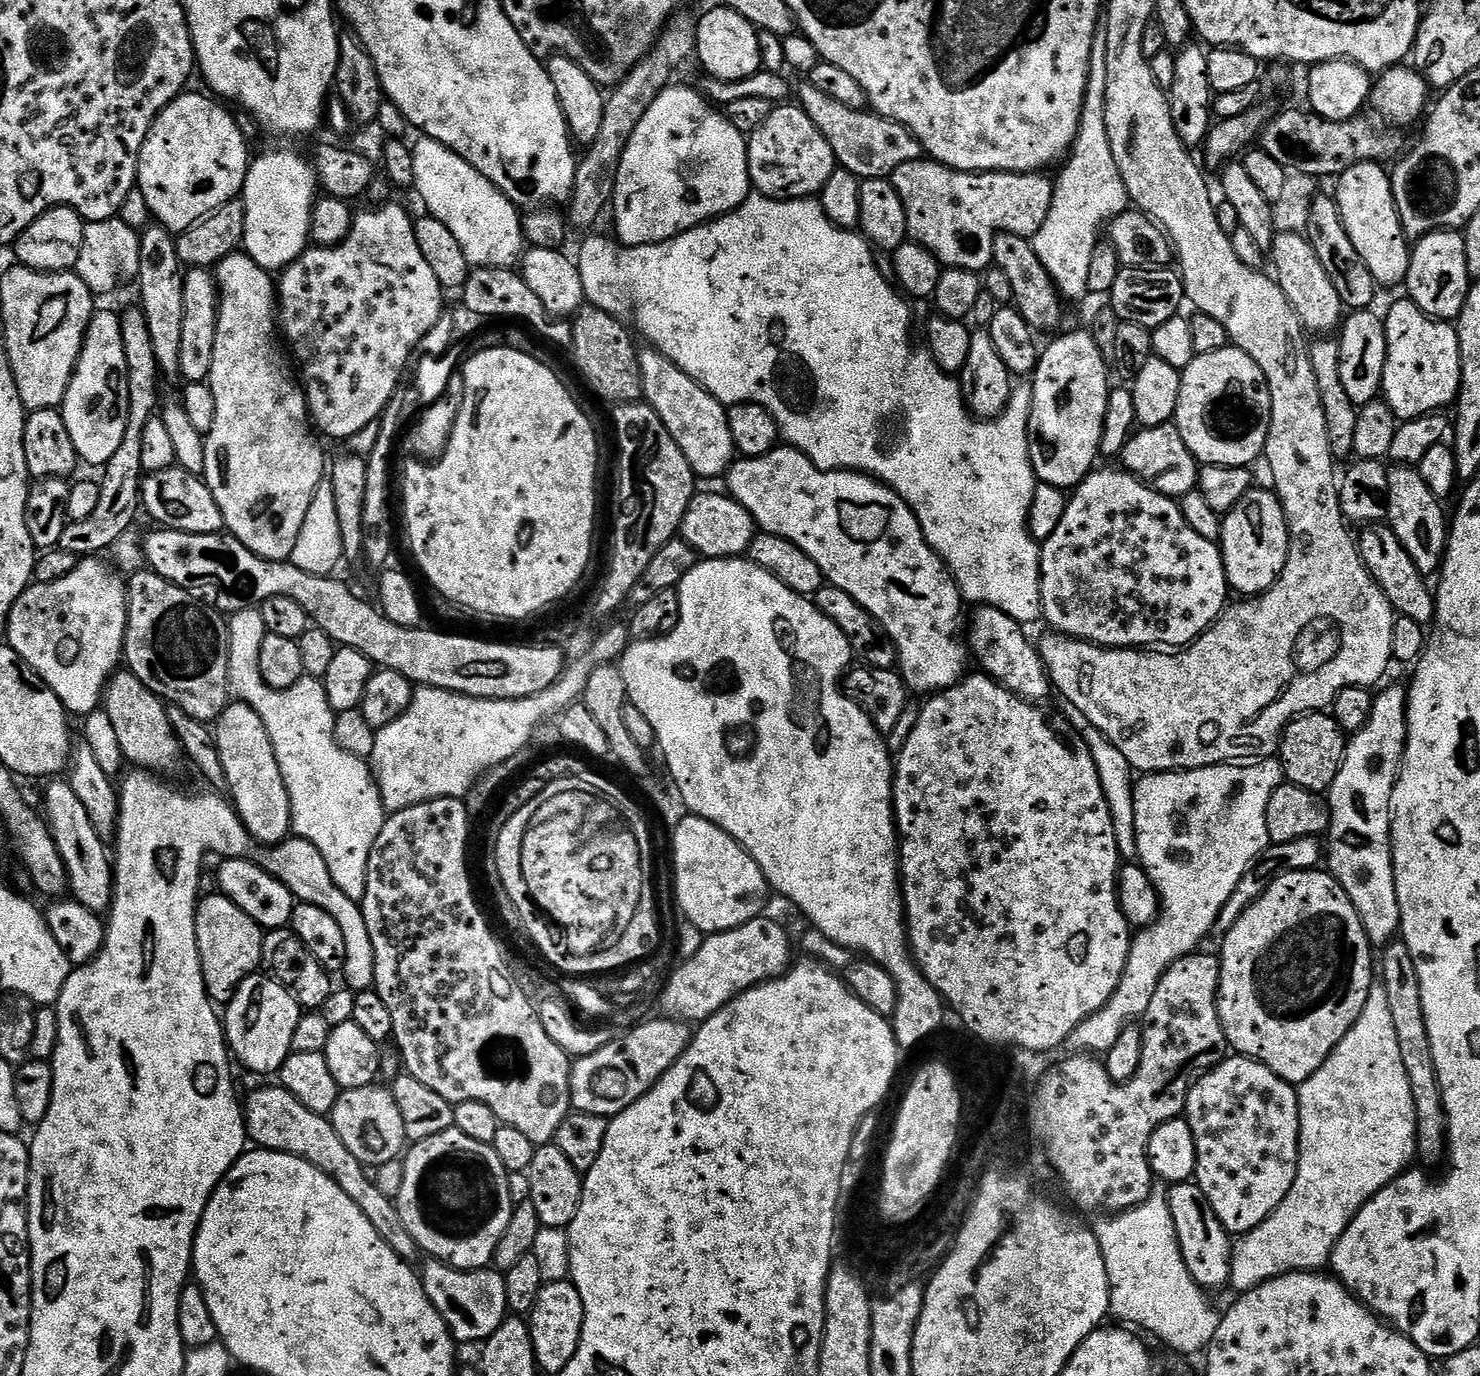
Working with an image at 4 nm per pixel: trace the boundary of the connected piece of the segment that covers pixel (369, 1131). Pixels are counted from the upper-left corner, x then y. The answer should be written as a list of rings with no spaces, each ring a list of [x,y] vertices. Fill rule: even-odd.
[[[380,1087],[341,1091],[330,1114],[334,1130],[338,1130],[338,1138],[346,1142],[346,1150],[350,1150],[350,1154],[354,1154],[354,1158],[366,1166],[379,1166],[395,1160],[406,1148],[402,1113],[398,1110],[391,1091],[387,1087]]]

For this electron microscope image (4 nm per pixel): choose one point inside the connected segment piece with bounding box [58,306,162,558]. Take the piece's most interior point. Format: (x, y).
(120, 500)

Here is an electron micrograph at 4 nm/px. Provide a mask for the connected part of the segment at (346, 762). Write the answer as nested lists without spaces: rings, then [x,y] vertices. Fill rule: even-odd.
[[[259,608],[231,613],[228,625],[228,690],[239,703],[250,706],[262,718],[274,746],[282,782],[290,794],[292,832],[318,846],[318,854],[330,870],[338,890],[360,902],[366,894],[366,870],[370,850],[382,830],[386,813],[376,778],[368,760],[346,754],[334,738],[336,713],[326,698],[323,680],[303,675],[289,689],[276,690],[263,681],[259,655],[268,634]]]

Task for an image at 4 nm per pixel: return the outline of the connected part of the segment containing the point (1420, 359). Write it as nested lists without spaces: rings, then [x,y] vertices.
[[[1403,299],[1390,305],[1388,316],[1383,317],[1388,353],[1382,398],[1400,422],[1439,413],[1460,394],[1460,339],[1456,328],[1427,316],[1412,299]]]

